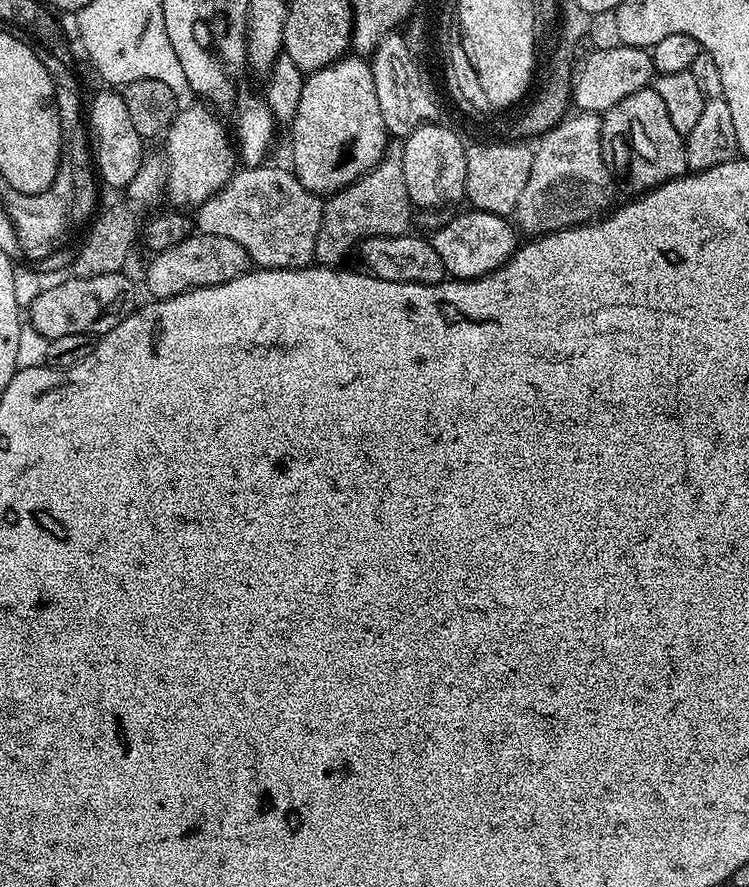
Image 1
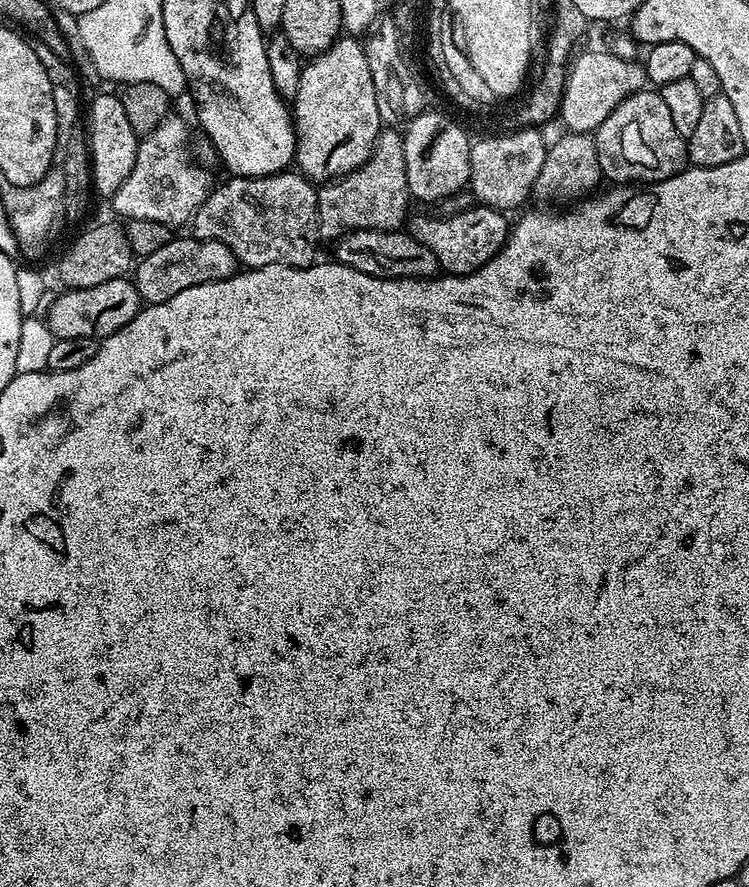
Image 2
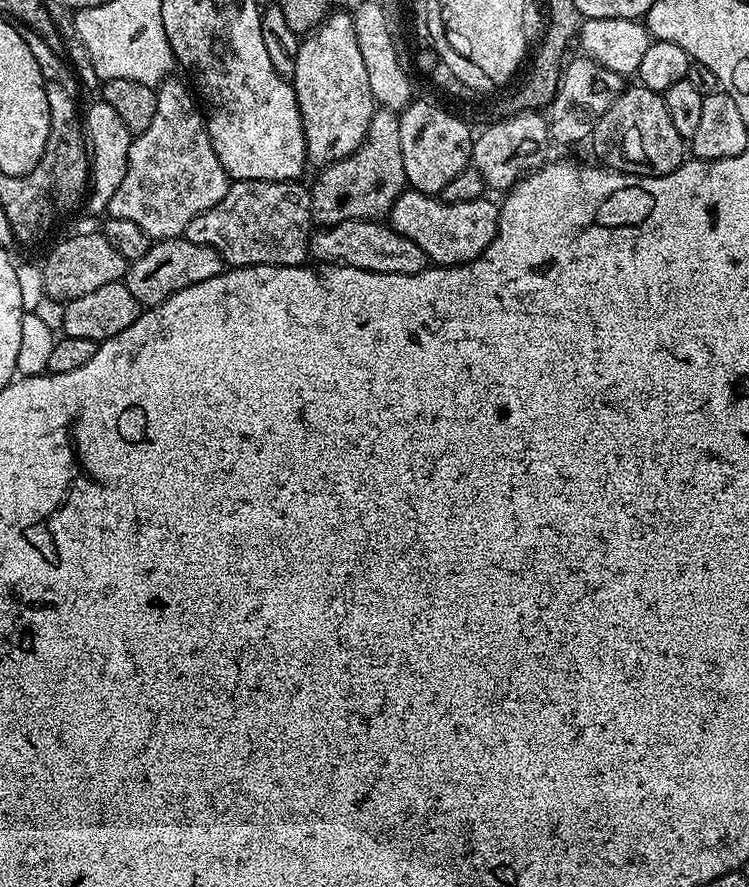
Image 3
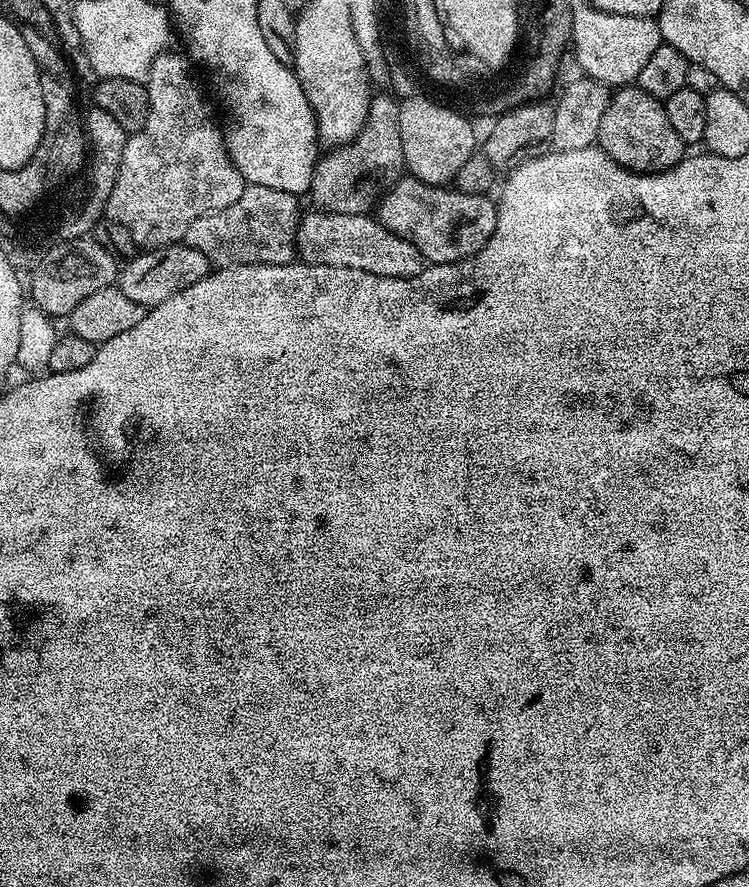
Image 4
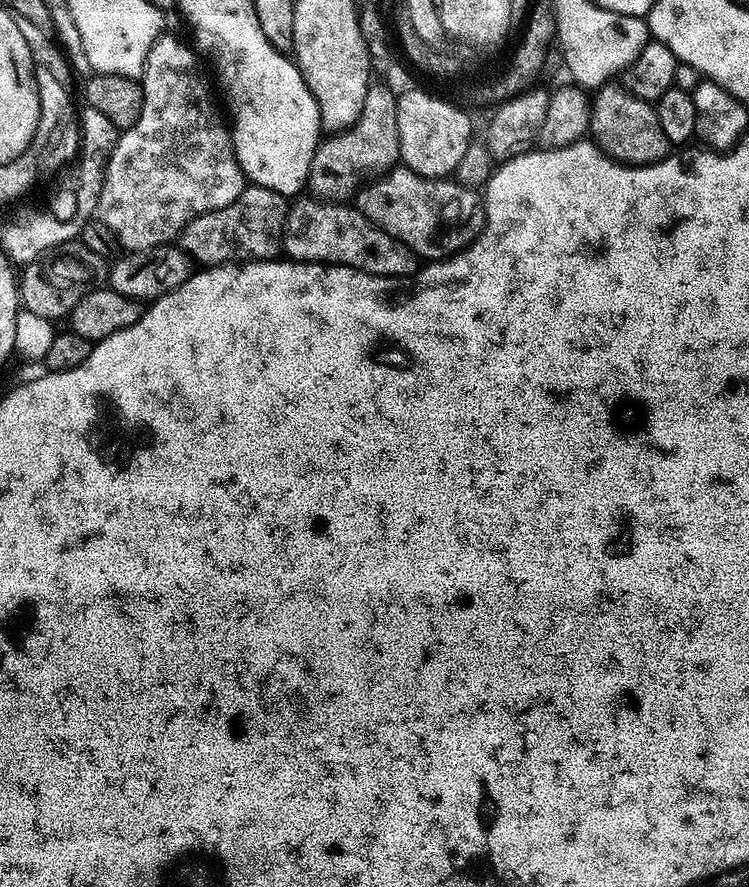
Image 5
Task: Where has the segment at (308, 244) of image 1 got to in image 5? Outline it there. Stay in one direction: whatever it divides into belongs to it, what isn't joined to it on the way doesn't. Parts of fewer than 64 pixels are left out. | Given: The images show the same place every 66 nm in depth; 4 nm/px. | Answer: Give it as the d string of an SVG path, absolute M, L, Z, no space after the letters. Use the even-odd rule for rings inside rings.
M252 184L245 187L243 194L234 198L230 206L222 206L222 210L214 210L194 218L194 222L187 224L180 233L178 247L181 252L200 266L240 266L245 262L271 260L281 251L284 220L288 217L289 207L289 201L282 194Z

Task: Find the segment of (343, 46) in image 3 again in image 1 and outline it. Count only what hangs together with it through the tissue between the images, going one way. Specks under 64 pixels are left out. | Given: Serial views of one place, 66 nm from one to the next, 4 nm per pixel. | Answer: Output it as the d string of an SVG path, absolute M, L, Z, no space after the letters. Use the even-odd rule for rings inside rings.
M345 54L340 59L335 60L333 64L328 64L317 72L307 73L302 86L302 96L298 98L298 114L291 122L290 131L292 131L292 164L290 163L290 168L291 171L295 172L298 182L302 182L302 186L306 186L306 190L317 194L341 192L347 184L354 183L359 176L369 172L383 158L384 149L390 143L390 133L382 122L382 110L378 110L378 94L374 91L374 74L371 63L359 55Z

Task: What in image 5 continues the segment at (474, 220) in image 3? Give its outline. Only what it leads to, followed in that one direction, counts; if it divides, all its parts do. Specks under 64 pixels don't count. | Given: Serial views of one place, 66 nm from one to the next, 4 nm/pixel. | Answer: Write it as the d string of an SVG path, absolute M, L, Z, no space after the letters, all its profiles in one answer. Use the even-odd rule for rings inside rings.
M397 166L357 191L355 207L374 226L386 230L398 242L410 246L425 261L447 260L468 247L484 228L484 206L479 191L452 178L423 176Z

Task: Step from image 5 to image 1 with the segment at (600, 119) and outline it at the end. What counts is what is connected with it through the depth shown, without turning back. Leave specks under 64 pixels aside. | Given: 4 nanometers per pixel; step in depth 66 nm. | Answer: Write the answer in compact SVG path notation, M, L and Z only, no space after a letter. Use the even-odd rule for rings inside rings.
M651 87L622 98L603 113L600 140L604 143L604 161L613 177L620 182L625 180L632 188L640 188L636 190L657 188L659 184L677 180L689 171L685 137L674 130L666 105Z

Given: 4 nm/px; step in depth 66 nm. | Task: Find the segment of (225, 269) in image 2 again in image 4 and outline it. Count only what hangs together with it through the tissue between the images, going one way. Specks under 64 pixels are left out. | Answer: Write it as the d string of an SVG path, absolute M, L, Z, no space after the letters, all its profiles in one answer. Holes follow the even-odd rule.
M183 242L141 251L125 264L128 265L125 268L123 265L118 272L118 287L122 290L122 294L126 294L126 298L138 302L145 310L166 302L166 298L194 286L194 282L210 274L210 265L206 256L198 254L198 250Z

